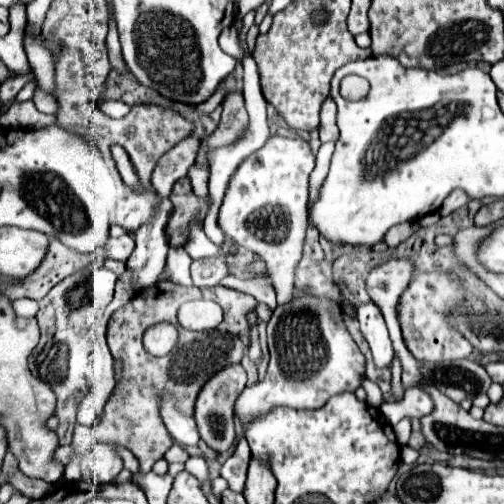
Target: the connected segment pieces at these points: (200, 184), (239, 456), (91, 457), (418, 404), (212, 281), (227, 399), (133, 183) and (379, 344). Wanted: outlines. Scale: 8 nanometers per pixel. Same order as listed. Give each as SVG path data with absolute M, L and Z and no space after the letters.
M191 167L189 169L189 179L191 179L191 185L195 189L195 193L199 197L205 197L207 195L207 183L209 183L209 169L207 167Z
M241 437L237 447L235 447L235 451L233 451L233 455L221 467L221 477L229 483L231 491L243 493L245 477L247 477L247 467L249 467L249 457L251 457L251 451L247 449L245 437Z
M95 443L91 451L81 459L81 465L91 473L95 483L111 483L123 469L123 459L111 445Z
M407 389L403 399L399 403L389 403L395 409L388 409L386 402L381 405L379 411L383 413L383 417L389 421L391 426L396 425L405 417L421 419L427 413L431 413L431 397L427 397L427 393L421 393L421 389Z
M223 257L199 259L191 263L191 277L197 287L211 287L219 285L219 281L229 273L229 267Z
M229 365L227 369L223 369L221 373L217 373L215 377L211 377L211 381L207 381L207 385L201 389L197 403L195 403L195 421L197 421L197 429L201 433L201 439L213 449L213 451L227 451L233 443L235 443L235 415L233 415L233 403L239 397L239 393L245 389L245 369L241 365Z
M113 147L113 157L115 157L115 161L117 161L117 169L119 169L123 181L125 181L129 187L139 189L141 185L139 185L139 179L137 179L137 173L135 173L133 165L131 165L129 159L127 159L127 153L125 153L121 147Z
M365 303L357 309L357 319L361 323L361 333L365 337L365 341L371 347L373 353L373 361L375 365L387 367L393 359L393 345L387 333L387 325L383 321L383 315L379 311L379 307L375 303Z

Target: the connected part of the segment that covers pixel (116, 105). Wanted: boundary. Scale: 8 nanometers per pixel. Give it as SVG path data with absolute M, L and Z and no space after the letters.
M105 101L101 105L101 111L113 119L119 119L119 117L125 117L129 113L129 105L125 105L123 101Z

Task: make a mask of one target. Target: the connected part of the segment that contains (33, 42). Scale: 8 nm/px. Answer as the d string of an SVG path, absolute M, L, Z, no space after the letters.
M25 37L25 51L31 63L31 69L37 75L37 83L41 91L53 95L55 91L55 65L53 55L41 45L41 41L35 37Z

